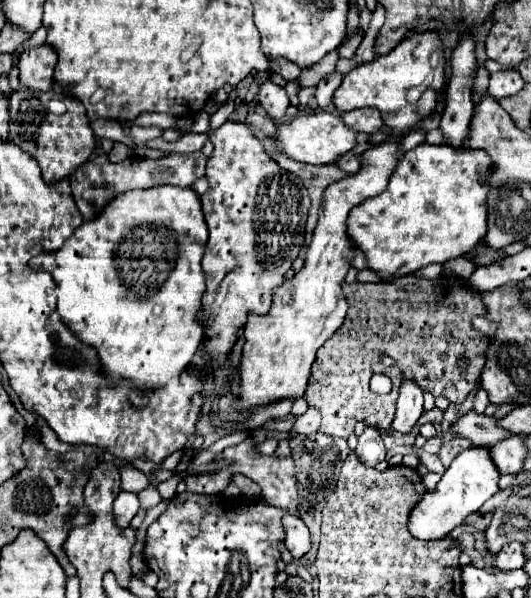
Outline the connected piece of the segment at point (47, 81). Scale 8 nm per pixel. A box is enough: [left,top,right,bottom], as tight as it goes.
[18,44,56,92]

